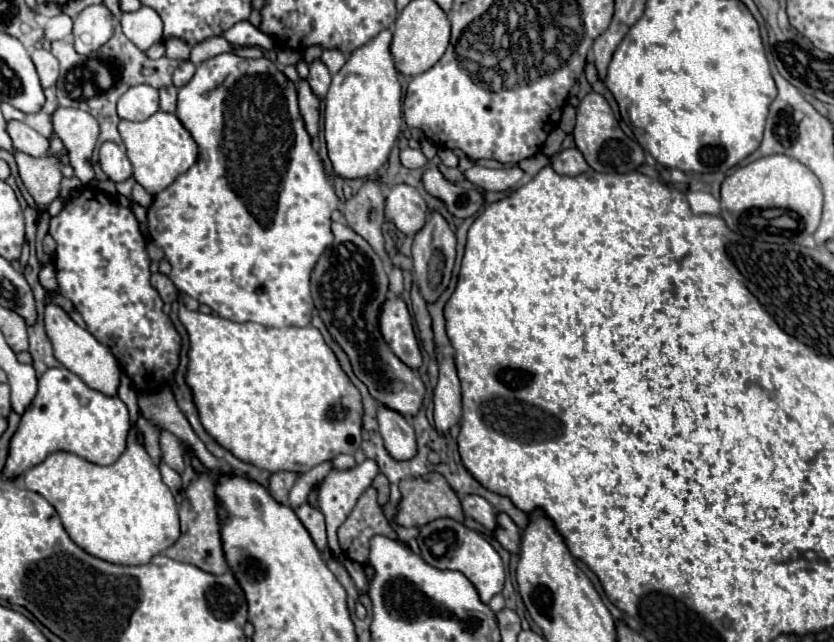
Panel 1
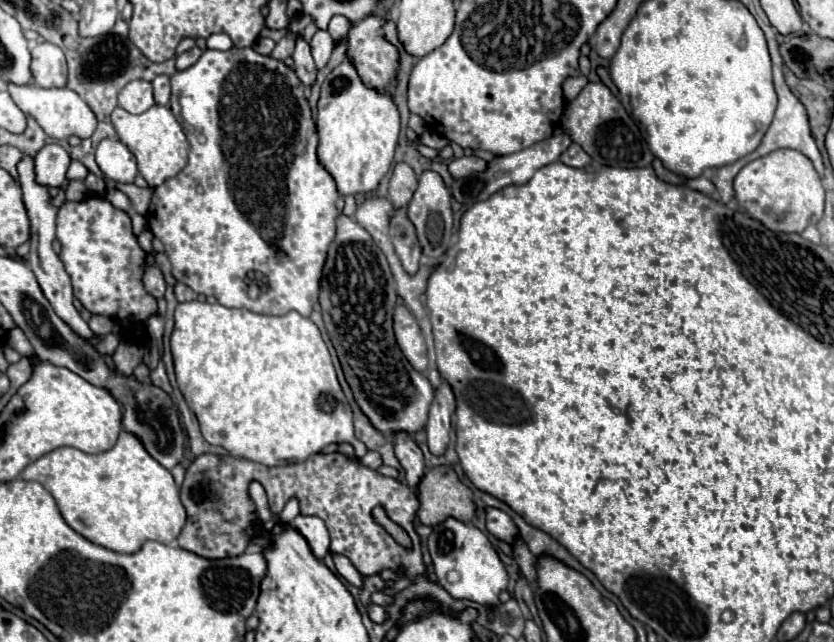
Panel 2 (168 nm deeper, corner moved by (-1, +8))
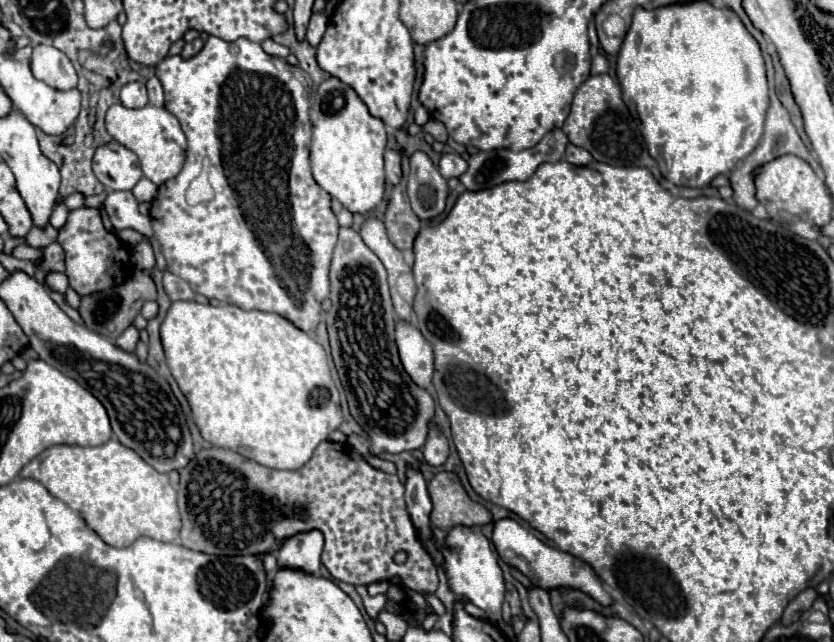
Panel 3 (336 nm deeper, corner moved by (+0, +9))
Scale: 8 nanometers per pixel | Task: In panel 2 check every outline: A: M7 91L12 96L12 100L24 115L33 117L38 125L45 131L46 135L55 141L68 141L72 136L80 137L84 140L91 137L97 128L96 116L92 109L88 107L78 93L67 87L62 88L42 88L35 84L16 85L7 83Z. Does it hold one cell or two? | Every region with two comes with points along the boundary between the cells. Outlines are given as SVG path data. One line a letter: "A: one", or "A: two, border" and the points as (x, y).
A: one

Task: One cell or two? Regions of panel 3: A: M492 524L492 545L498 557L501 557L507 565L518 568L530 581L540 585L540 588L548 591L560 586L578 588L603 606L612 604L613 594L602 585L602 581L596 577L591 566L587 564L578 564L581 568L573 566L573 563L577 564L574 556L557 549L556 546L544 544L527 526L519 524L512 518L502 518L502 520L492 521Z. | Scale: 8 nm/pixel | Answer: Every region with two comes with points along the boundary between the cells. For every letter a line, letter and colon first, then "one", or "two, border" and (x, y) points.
A: one

